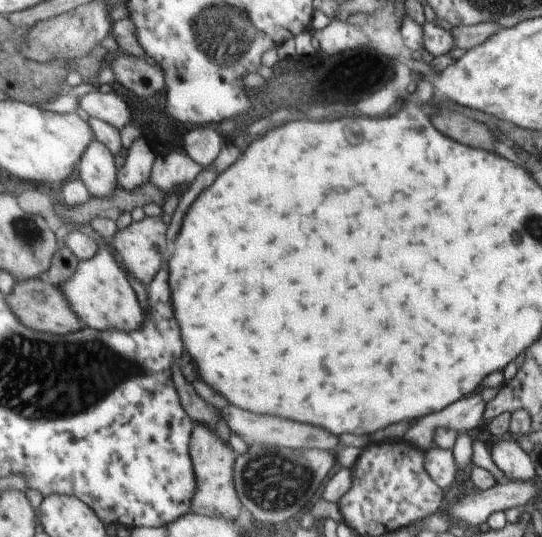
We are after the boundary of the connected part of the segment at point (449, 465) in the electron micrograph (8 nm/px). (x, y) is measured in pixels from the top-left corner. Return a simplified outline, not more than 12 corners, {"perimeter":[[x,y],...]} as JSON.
{"perimeter":[[437,445],[425,452],[425,469],[444,489],[459,479],[456,458]]}

